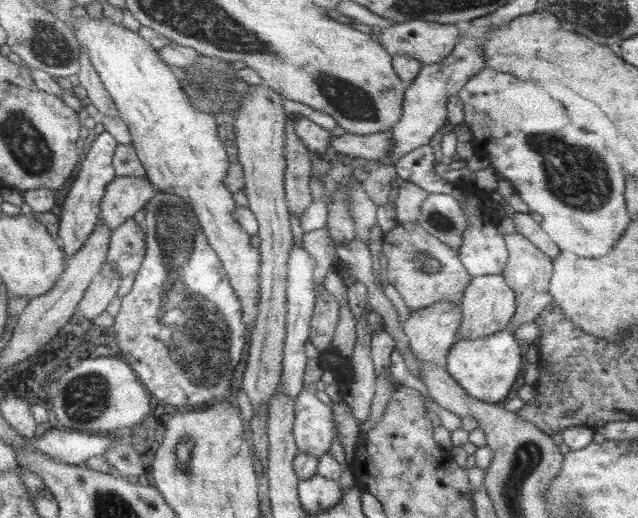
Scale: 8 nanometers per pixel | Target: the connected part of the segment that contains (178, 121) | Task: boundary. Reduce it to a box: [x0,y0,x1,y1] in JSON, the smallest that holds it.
[70,17,260,331]

